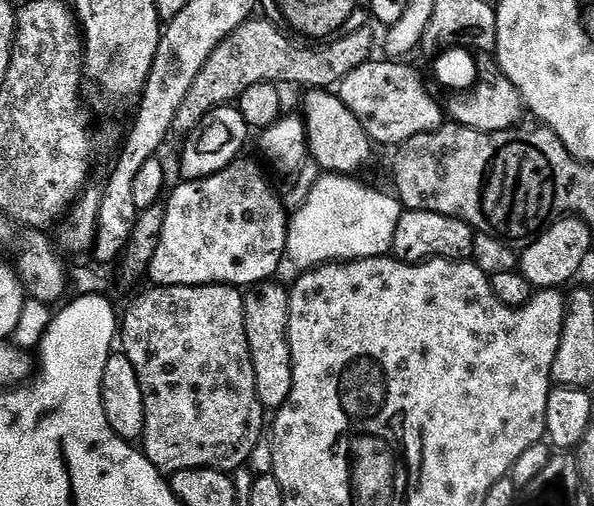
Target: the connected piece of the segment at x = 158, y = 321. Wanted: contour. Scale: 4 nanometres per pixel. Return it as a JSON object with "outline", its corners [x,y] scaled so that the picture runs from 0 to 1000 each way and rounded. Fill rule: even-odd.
{"outline":[[[285,563],[281,567],[256,567],[251,579],[242,579],[222,603],[222,613],[205,626],[207,696],[226,717],[236,753],[242,761],[249,812],[249,854],[239,866],[239,887],[256,909],[264,927],[278,939],[288,939],[308,927],[375,927],[397,931],[402,919],[411,919],[424,903],[424,893],[438,879],[438,862],[444,856],[444,816],[448,802],[438,791],[431,727],[424,715],[424,688],[418,676],[418,621],[414,617],[414,587],[396,563]]]}

